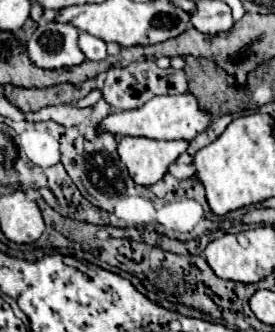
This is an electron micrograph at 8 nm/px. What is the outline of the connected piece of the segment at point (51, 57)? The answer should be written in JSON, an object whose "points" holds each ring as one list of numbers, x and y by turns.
{"points":[[42,21,28,41,28,55,36,67,60,69,80,65,86,57,76,45,78,29,70,23]]}

